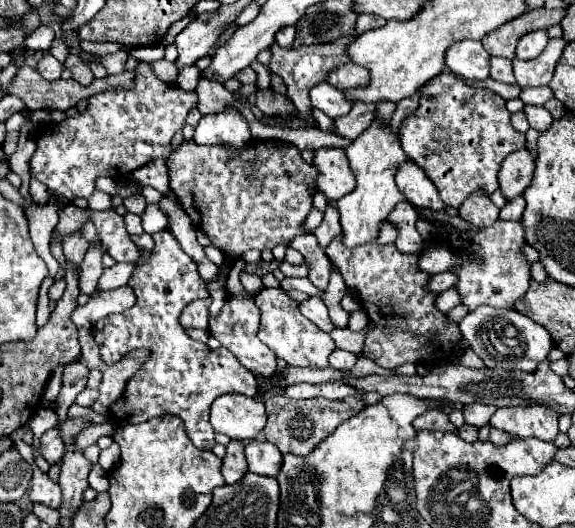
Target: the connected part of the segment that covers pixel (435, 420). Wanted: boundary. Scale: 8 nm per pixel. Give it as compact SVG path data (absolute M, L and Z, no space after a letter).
M427 411L427 413L419 415L413 425L415 425L417 431L423 431L423 429L429 429L429 431L451 431L451 433L459 431L459 427L453 425L445 417L445 413L441 413L441 411Z

